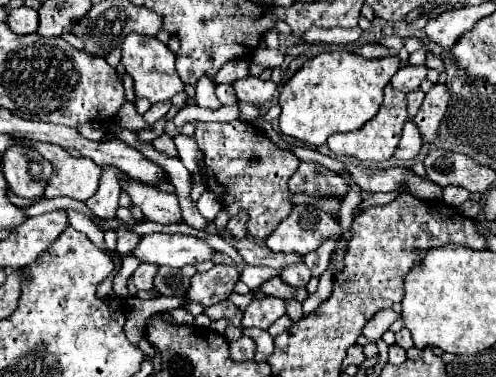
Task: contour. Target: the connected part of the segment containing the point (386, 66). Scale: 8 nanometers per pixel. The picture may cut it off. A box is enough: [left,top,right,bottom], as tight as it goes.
[279,51,399,145]

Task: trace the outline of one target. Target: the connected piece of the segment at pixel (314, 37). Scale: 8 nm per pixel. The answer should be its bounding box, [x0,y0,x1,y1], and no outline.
[303,27,363,45]

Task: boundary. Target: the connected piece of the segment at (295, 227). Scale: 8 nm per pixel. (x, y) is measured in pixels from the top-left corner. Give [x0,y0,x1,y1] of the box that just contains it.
[265,205,339,255]

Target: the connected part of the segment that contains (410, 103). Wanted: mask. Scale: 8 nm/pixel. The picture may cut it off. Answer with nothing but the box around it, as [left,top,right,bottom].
[407,91,425,117]

